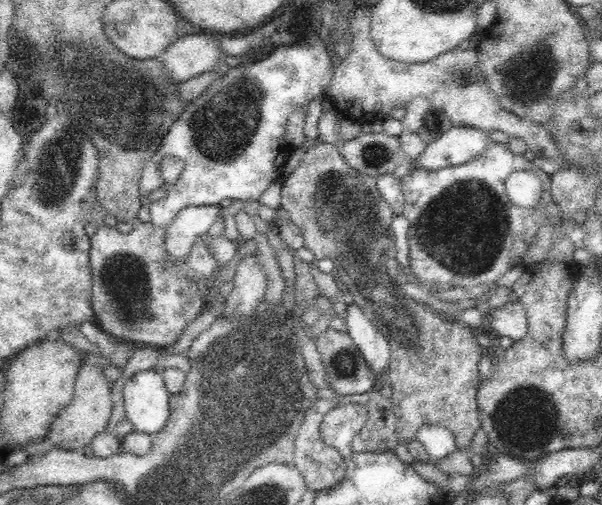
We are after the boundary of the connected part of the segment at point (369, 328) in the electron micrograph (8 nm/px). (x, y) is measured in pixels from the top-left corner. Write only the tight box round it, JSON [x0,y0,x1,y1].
[346,303,391,378]

